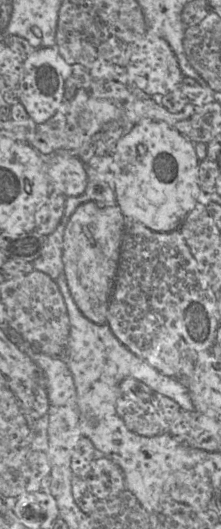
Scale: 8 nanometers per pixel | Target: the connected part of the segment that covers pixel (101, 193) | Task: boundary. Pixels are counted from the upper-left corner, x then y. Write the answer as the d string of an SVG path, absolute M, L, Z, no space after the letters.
M94 155L88 163L84 165L87 172L87 187L85 192L78 196L80 202L88 200L94 201L100 205L117 206L113 175L113 155Z

